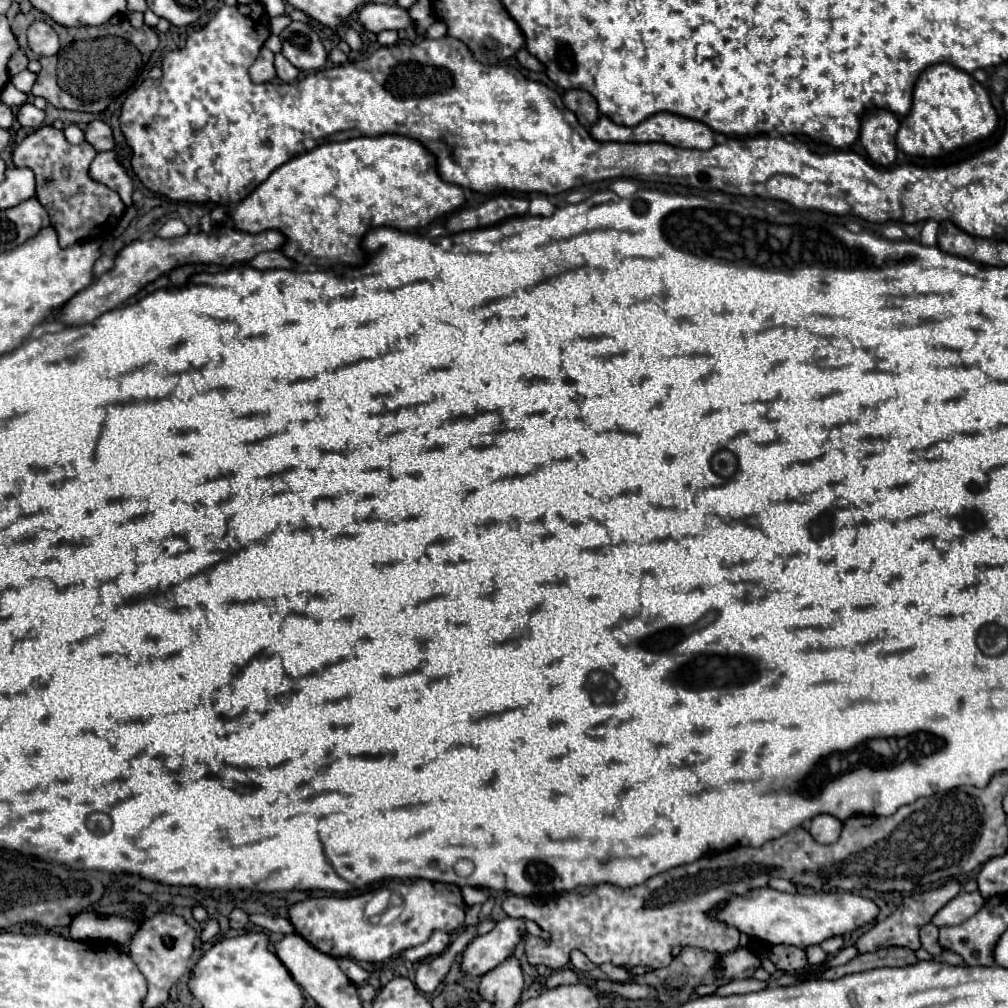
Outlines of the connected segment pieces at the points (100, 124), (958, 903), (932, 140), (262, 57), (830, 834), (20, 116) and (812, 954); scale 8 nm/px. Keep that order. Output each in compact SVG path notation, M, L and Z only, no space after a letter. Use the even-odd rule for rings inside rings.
M95 120L87 126L85 130L87 142L93 144L99 152L103 150L111 150L115 146L115 138L113 138L113 130L109 124L105 124L103 120Z
M977 890L975 892L961 892L951 902L947 902L933 916L931 922L935 926L957 926L963 920L971 918L975 912L979 912L979 908L983 908L983 904L985 904L985 898Z
M949 64L929 66L917 80L913 92L913 108L901 120L897 132L897 148L923 158L943 158L963 146L971 146L997 128L997 112L991 106L987 90L967 72Z
M261 48L257 60L249 68L253 82L271 82L275 80L275 66L273 66L273 52L269 48Z
M819 814L811 820L811 826L809 826L809 832L811 836L821 842L821 844L831 844L835 840L839 840L839 834L841 834L841 828L843 828L843 822L835 816L827 816L827 814Z
M27 102L27 104L23 104L23 106L17 110L17 120L19 120L19 124L21 124L21 126L37 130L37 128L41 128L41 126L43 126L45 112L43 112L43 110L39 110L39 108L35 108L33 104L29 104L29 102Z
M809 946L807 948L807 960L811 966L821 966L825 962L827 954L821 950L821 946Z

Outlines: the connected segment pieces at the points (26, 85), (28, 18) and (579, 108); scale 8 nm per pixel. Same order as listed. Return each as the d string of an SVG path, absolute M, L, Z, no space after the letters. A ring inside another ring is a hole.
M23 70L23 72L19 72L11 82L13 82L13 86L15 86L17 90L21 90L21 92L25 92L25 94L31 94L31 88L33 88L35 80L37 80L37 74L35 74L35 72Z
M33 8L33 10L27 12L27 14L17 14L15 22L11 24L11 30L13 30L15 38L19 40L21 50L23 50L23 46L27 46L27 36L25 36L25 32L27 32L27 28L29 28L29 24L31 24L33 20L49 20L49 18L47 18L43 12L39 12L39 10Z
M567 90L565 96L563 96L563 102L567 104L567 108L571 112L577 114L579 122L585 126L589 122L589 126L593 126L601 112L599 112L599 106L595 104L595 98L589 94L589 92L583 92L583 90Z

